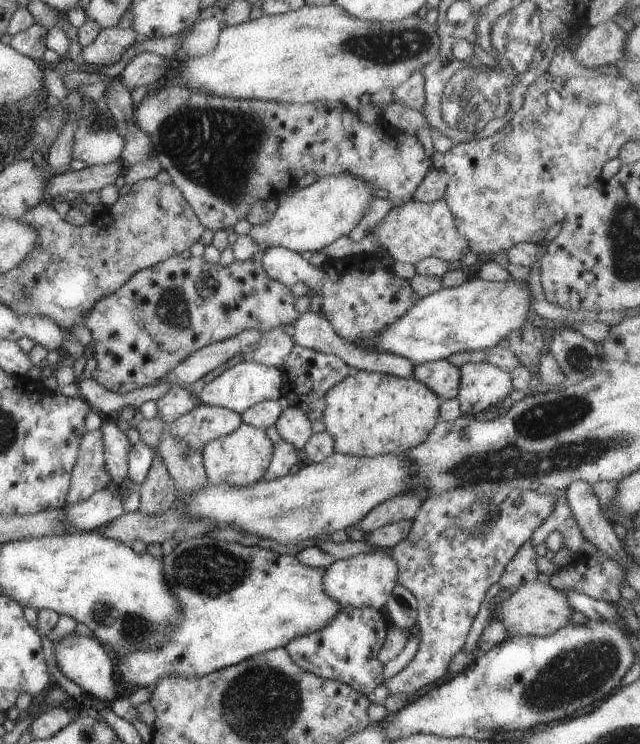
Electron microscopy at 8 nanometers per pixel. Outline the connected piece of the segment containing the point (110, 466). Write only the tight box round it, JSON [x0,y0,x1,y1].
[99,419,131,481]

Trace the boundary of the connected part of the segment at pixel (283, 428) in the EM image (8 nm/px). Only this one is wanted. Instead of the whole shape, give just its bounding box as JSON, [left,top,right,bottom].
[274,405,311,450]

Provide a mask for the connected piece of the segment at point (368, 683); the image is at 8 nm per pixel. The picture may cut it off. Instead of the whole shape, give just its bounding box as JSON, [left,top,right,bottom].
[283,607,387,695]

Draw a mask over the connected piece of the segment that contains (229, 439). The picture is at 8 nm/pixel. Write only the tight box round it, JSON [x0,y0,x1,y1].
[200,422,273,486]

